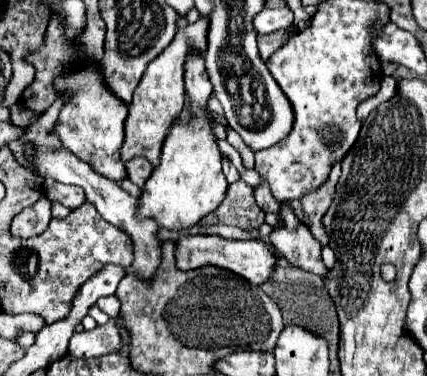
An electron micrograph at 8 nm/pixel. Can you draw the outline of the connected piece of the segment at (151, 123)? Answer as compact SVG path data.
M199 18L195 24L187 24L181 32L175 34L175 40L147 66L139 86L135 88L129 116L125 120L125 142L121 146L121 160L129 162L135 156L145 156L151 160L153 168L159 164L159 154L163 140L167 138L167 132L171 130L171 124L183 110L183 96L185 96L185 84L183 84L183 62L187 56L187 50L193 46L197 52L205 52L207 48L207 20Z

